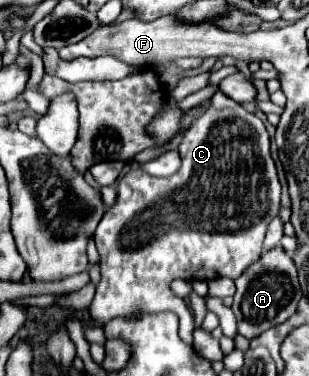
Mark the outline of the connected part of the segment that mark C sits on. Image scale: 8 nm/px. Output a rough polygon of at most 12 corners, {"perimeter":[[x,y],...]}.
{"perimeter":[[221,91],[171,177],[135,169],[93,235],[99,323],[193,315],[173,279],[237,279],[281,183]]}

